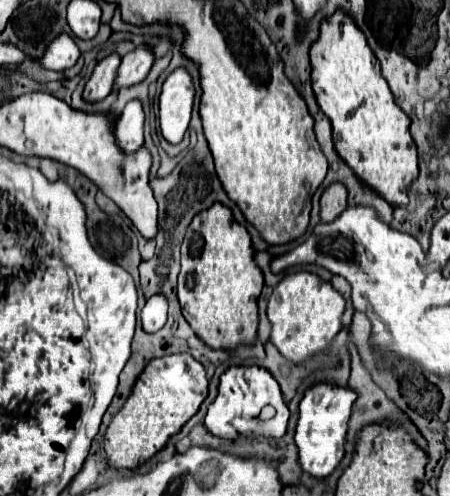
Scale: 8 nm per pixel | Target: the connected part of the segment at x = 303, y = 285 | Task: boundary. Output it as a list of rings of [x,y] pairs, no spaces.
[[[310,271],[286,275],[268,301],[268,319],[272,323],[270,341],[288,361],[302,363],[304,359],[328,349],[336,333],[342,329],[340,317],[344,313],[344,303],[344,297],[328,281],[322,281]]]

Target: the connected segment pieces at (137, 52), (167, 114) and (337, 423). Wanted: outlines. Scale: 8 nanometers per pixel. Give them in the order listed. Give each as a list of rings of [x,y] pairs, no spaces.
[[[146,47],[134,49],[126,57],[122,57],[122,63],[118,67],[118,75],[114,79],[112,89],[120,91],[120,89],[126,89],[126,87],[132,87],[132,85],[144,81],[144,77],[148,75],[152,65],[154,65],[154,55],[150,53],[150,49],[146,49]]]
[[[176,69],[162,85],[158,99],[160,131],[170,145],[178,145],[188,129],[194,101],[192,79],[184,69]]]
[[[316,383],[306,389],[300,401],[300,419],[296,425],[296,447],[300,453],[300,465],[306,473],[324,479],[328,477],[340,459],[344,457],[344,437],[352,405],[358,399],[356,391],[350,387],[340,387],[332,383]]]

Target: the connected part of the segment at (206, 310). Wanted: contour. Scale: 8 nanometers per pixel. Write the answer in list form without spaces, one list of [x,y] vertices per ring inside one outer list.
[[[214,203],[210,209],[200,215],[200,239],[202,245],[196,245],[192,261],[182,261],[182,267],[192,269],[194,275],[178,277],[178,297],[182,305],[182,315],[194,329],[194,333],[212,349],[234,349],[238,345],[250,345],[256,339],[258,329],[258,295],[264,287],[264,277],[260,267],[254,261],[254,249],[250,233],[234,221],[232,211],[222,203]]]

